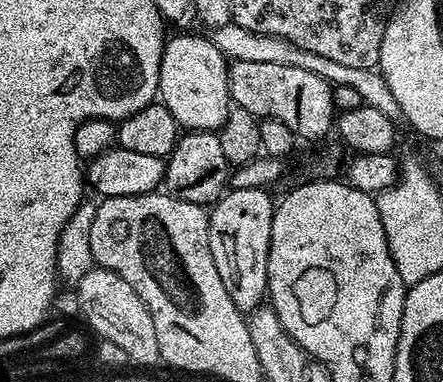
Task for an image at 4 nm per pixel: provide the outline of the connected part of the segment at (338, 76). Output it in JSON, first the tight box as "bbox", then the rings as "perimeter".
{"bbox":[208,22,400,117],"perimeter":[[[233,22],[213,29],[208,38],[221,50],[227,61],[272,62],[275,66],[296,66],[300,70],[308,70],[312,74],[324,78],[335,89],[351,88],[362,99],[359,101],[367,108],[375,108],[391,117],[400,113],[400,102],[396,102],[392,90],[388,90],[388,82],[384,82],[384,78],[377,68],[343,66],[340,62],[332,62],[332,58],[323,58],[320,54],[312,54],[311,51],[304,50],[292,42],[288,42],[287,39],[279,36],[256,34],[250,30],[244,30],[244,26]]]}

